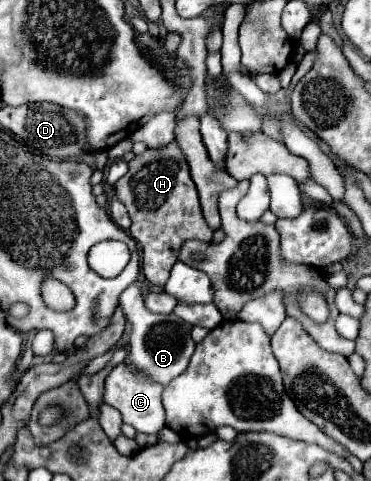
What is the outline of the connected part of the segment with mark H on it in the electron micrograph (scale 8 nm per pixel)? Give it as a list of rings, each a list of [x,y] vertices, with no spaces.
[[[171,141],[161,149],[145,149],[141,155],[129,161],[129,171],[113,187],[133,221],[129,227],[129,235],[141,247],[141,267],[149,283],[159,287],[165,285],[183,241],[199,239],[211,243],[213,231],[203,219],[199,195],[177,141]]]

